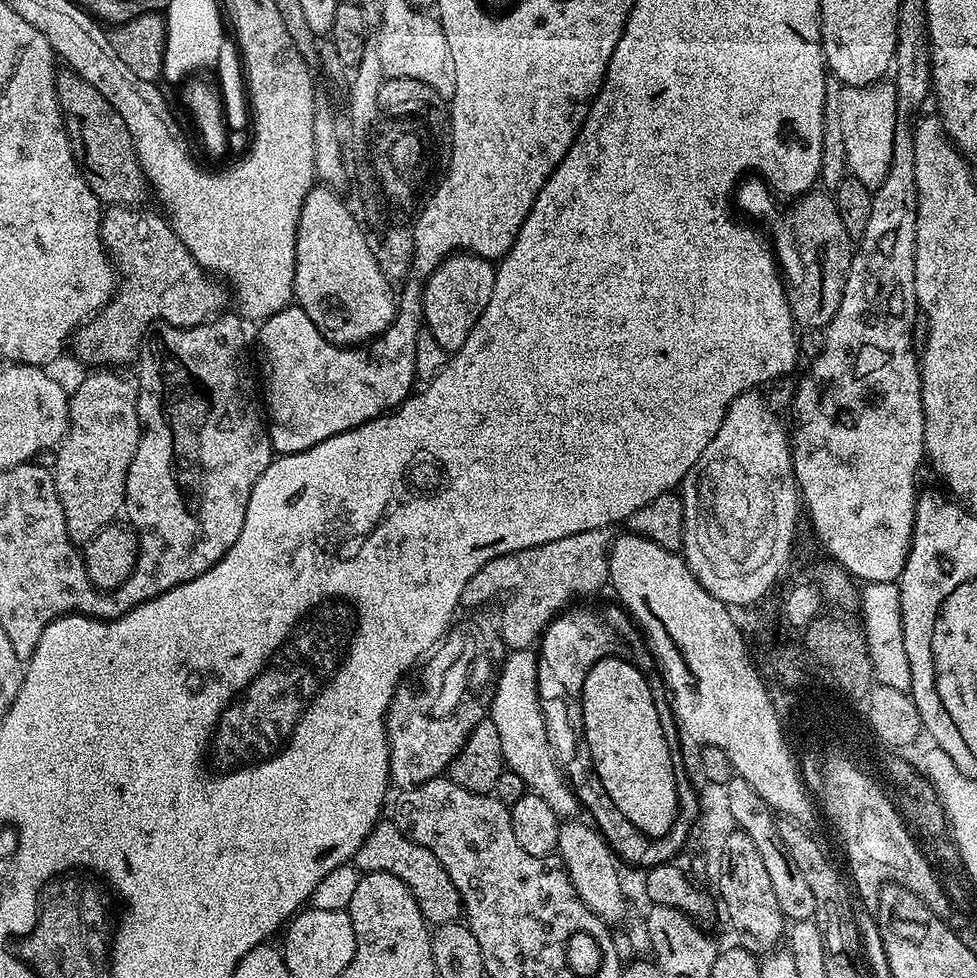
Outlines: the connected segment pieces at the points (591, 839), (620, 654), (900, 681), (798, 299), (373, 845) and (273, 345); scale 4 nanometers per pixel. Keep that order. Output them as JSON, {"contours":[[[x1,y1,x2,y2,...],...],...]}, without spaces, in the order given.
{"contours":[[[572,818,561,823,558,834,558,859,567,870,570,882,580,895,582,903,605,924,615,926,620,919,625,919,624,908,626,909,626,884,622,879,622,872,620,876,621,865,595,827,588,822,579,824,578,821,579,819]],[[623,607,608,608,605,612,591,612,590,609,584,608,581,612,572,612,573,610,565,610,544,629,544,635,538,641,538,652,546,652,546,658,552,660,556,672,558,672,559,687,564,687,566,695,572,699,572,702,579,701,580,692,584,689,586,682,586,674,590,674,590,670,594,666,594,662,598,662,607,656,616,656,620,660,629,660,634,667,639,668,648,680,648,685,652,691,652,697,656,703,658,710,658,718,662,722,662,734,666,734,666,746,670,746,674,750,680,747,680,726,676,722,676,713,672,710,670,697,664,687,664,677,654,667,654,657,642,635,641,629,630,619,627,611]],[[897,581,867,582,860,592,860,612,864,615,864,645,868,647,870,668,876,684,894,686,894,690,911,693,910,658,906,658,906,642,902,630,902,598]],[[744,178,741,179,740,183,736,186,736,191,734,193,734,208,737,213,745,212,748,216,753,216,756,220,765,220,766,223,772,227,772,244,770,240,770,248,774,253,774,259,782,273,782,279,784,281,784,293,788,299,788,305,792,311,792,318,795,320,801,329,805,328,818,328,825,329,828,324,834,318,834,314,838,314,838,306,842,306,842,298,844,297,844,291,846,290,846,278,850,274,850,262,852,261,852,253,854,251,854,240,853,237,848,235,846,226,842,226,842,218,838,215,838,206,836,205,835,199,831,195,828,196,827,191,824,190,813,190,810,192,805,192,804,195,795,197,791,201,792,205,789,206,785,212,776,213,776,204,772,201,773,193,770,191,767,183,760,178]],[[378,822,373,826,366,842,362,842,354,857,355,867,361,873,385,872,394,874,394,878,400,878,410,890,410,894,414,894,418,910,422,910,424,919,429,925,459,921,462,916,460,895,454,882,450,882,450,874,446,874,442,862,438,862,438,858,434,858,434,854,430,854,426,846,408,836,397,824,384,823]],[[419,283,403,285,404,293,398,296,396,317,384,331,382,342,367,345,368,356,361,360,347,360,345,349,339,344,331,344,326,337,306,318,299,306,289,306,274,314,259,325,260,348,264,351,264,380,262,376,262,400,266,405,266,427,277,453,287,454,310,450,318,442,354,430,366,422,375,420,397,408,413,395,412,383,417,383,415,366,412,362,404,364,404,352,411,353,422,325,424,324,424,297]]]}

